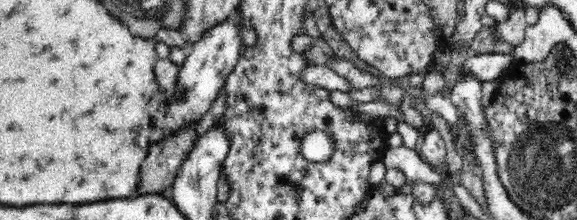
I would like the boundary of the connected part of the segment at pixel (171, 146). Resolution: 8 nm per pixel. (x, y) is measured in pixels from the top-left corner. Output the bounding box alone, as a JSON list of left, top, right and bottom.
[136,124,198,196]

